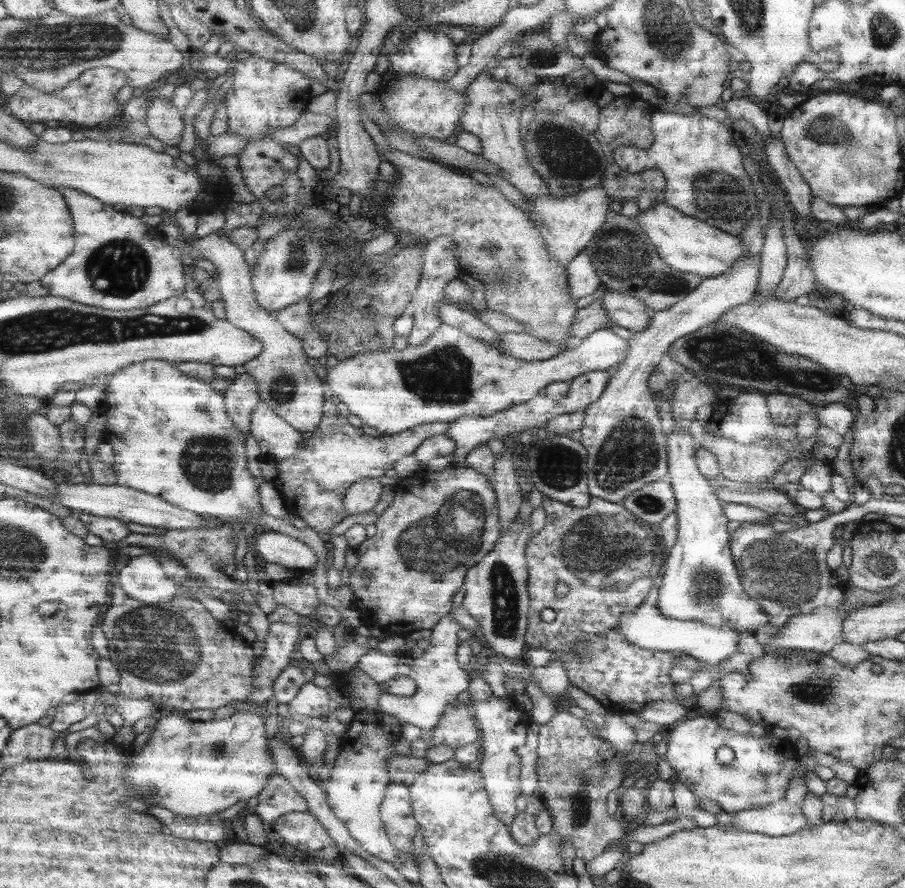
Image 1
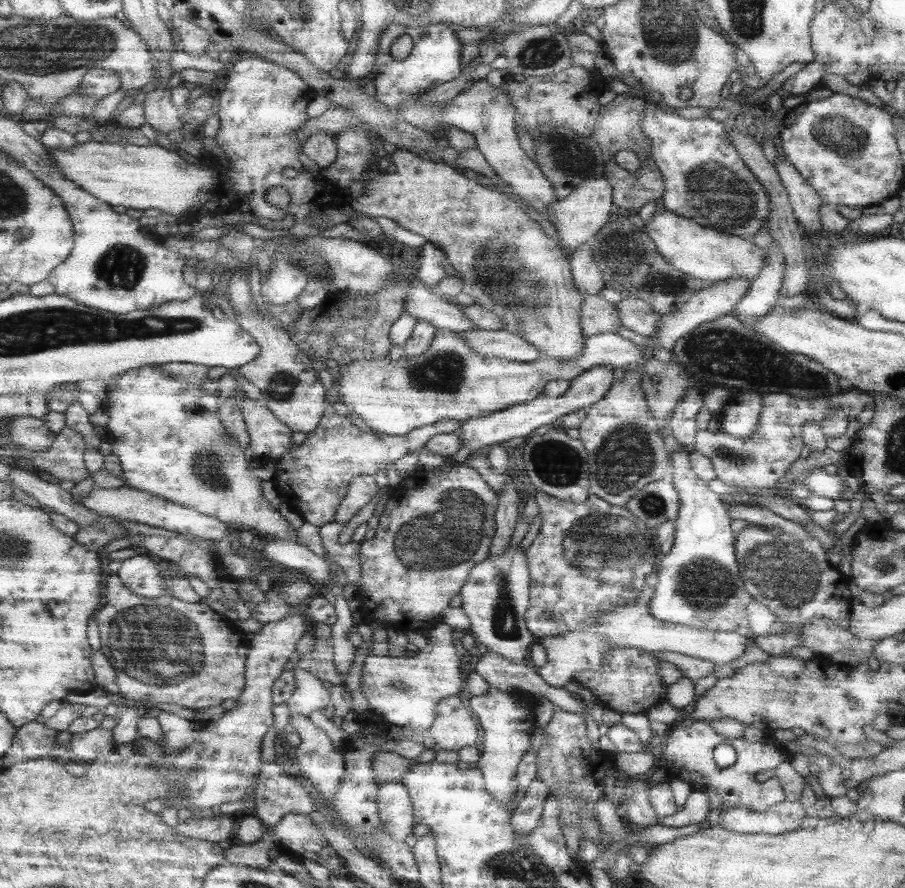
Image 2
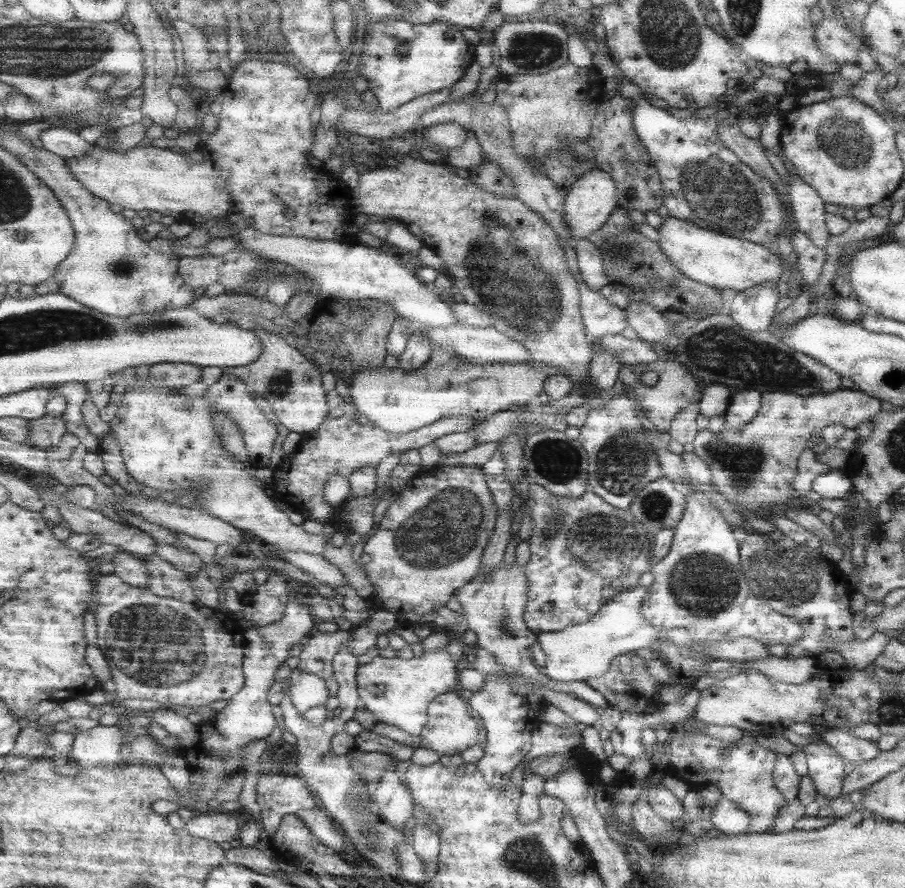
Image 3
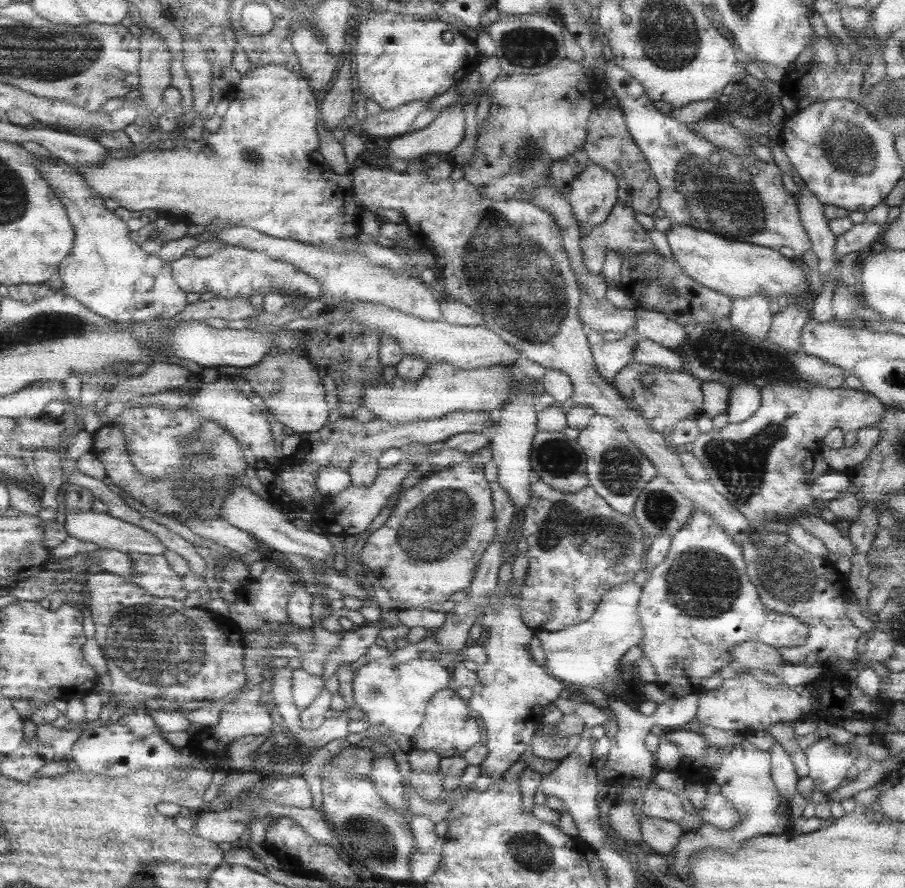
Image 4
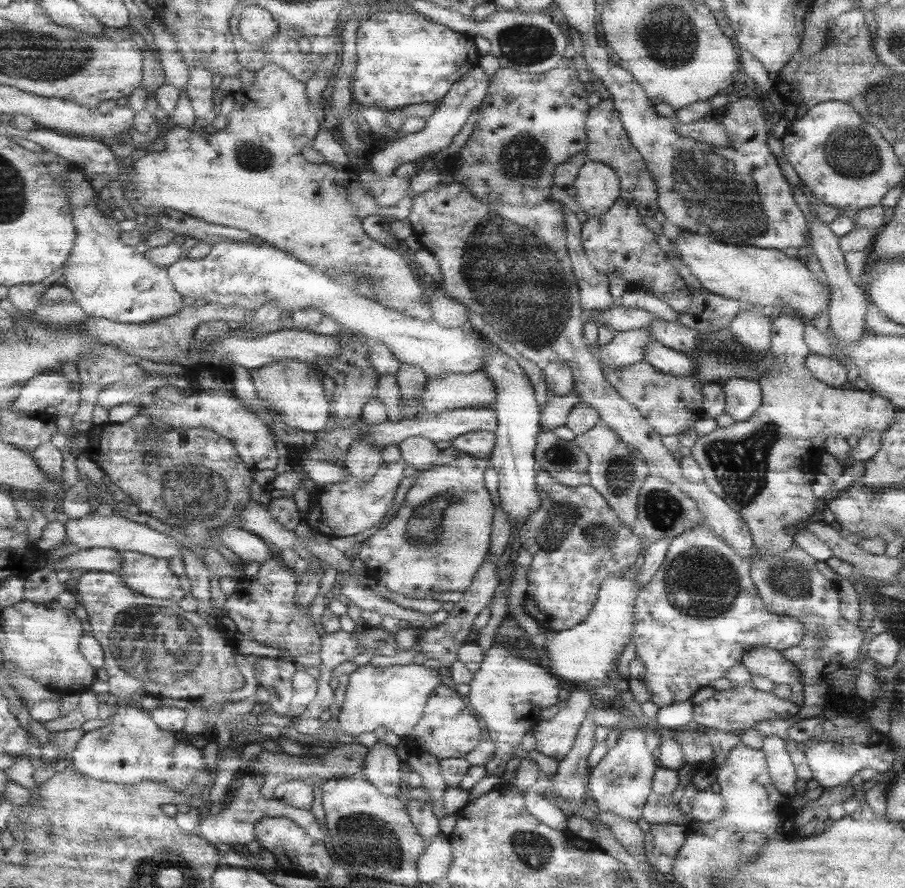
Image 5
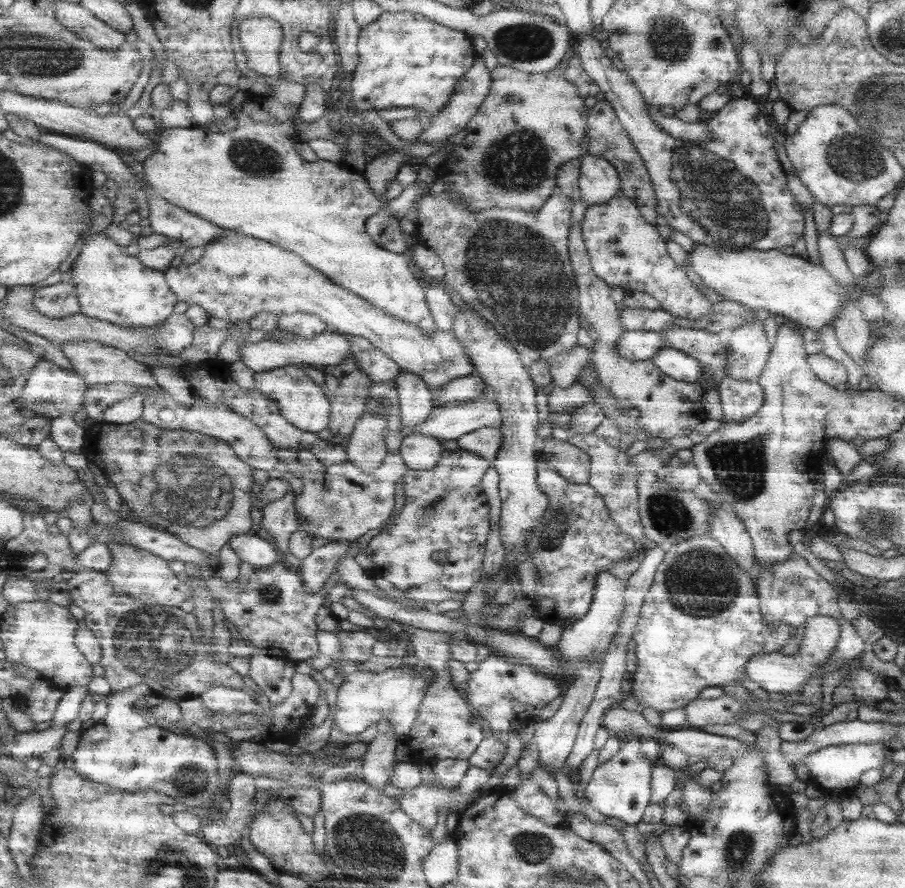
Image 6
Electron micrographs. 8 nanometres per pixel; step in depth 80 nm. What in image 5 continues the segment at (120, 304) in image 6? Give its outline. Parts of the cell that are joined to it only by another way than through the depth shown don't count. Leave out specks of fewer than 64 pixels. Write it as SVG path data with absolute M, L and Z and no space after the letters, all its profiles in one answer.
M75 171L63 177L66 196L74 210L74 220L77 227L77 240L70 253L70 258L63 267L63 277L76 298L76 303L89 317L101 317L125 324L143 324L155 322L171 316L183 309L183 296L175 290L175 285L168 275L168 268L151 262L143 253L137 253L135 248L123 244L123 232L113 216L107 216L97 206L98 193L93 190L91 182L81 171Z

